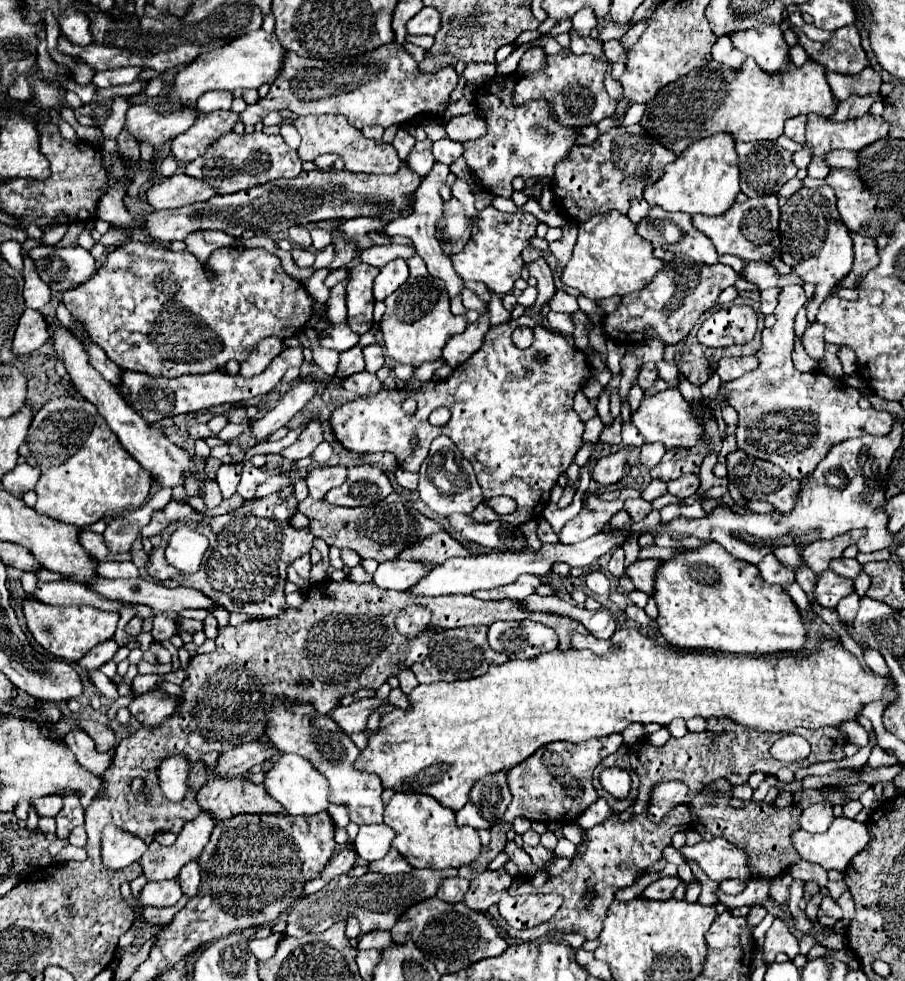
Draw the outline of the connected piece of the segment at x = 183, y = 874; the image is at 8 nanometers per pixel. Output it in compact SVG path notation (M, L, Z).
M191 860L191 864L185 864L179 872L179 882L181 882L181 890L187 896L195 896L199 890L199 864L197 860Z

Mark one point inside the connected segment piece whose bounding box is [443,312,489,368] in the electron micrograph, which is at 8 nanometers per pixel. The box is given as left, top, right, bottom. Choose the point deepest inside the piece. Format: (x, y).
(462, 347)

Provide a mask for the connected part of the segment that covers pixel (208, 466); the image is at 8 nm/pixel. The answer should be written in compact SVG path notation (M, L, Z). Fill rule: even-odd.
M207 458L205 460L205 464L203 464L203 468L205 468L205 474L207 474L207 480L209 482L215 482L215 476L217 476L217 470L221 468L221 460L219 458Z

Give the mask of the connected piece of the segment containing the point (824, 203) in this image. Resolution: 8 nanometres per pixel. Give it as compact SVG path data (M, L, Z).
M821 186L817 188L817 192L801 188L797 194L793 194L787 202L787 212L783 212L783 218L779 222L783 244L781 258L795 260L795 266L791 266L793 274L797 274L803 284L815 286L813 298L805 304L809 320L815 320L821 302L835 292L835 288L853 268L853 242L843 220L839 220L839 212L835 208L835 194L829 186Z

